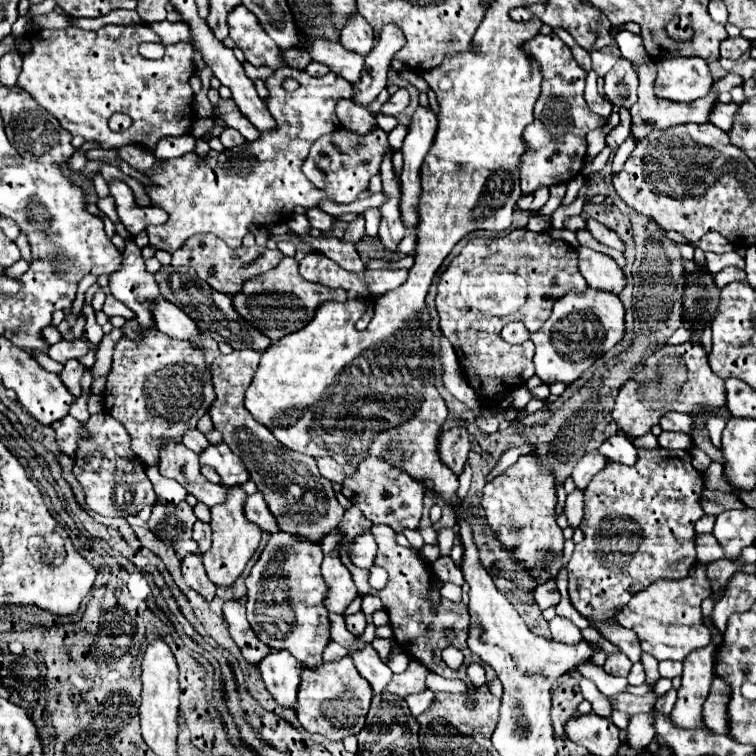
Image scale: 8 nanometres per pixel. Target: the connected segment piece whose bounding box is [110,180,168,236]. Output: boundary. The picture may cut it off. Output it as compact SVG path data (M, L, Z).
M112 180L110 184L110 194L116 200L116 212L120 222L126 226L126 230L136 236L142 230L146 230L152 224L164 224L168 220L168 214L162 208L140 208L136 206L132 198L132 190L126 182L122 180Z

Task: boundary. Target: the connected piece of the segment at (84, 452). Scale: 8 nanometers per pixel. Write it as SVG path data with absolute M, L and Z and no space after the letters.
M98 412L82 424L88 432L88 438L78 442L74 476L84 490L86 504L92 512L102 516L130 516L138 514L144 506L154 504L154 490L144 472L142 462L130 450L130 436L124 426L114 420L108 412Z

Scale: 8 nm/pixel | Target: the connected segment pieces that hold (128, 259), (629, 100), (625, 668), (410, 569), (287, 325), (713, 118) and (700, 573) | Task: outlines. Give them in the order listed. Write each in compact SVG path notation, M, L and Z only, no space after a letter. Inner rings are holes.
M132 238L126 240L124 260L122 260L120 270L110 276L110 292L116 300L124 302L128 308L136 312L136 320L130 320L124 324L124 334L128 338L136 340L136 336L142 336L144 332L154 328L154 320L148 308L150 306L148 298L154 298L160 292L158 292L154 274L146 272L142 252L134 244ZM136 326L142 326L142 330L136 332L134 330Z
M620 58L604 76L604 96L618 108L630 108L636 102L636 88L636 70L626 58Z
M614 652L614 654L608 654L606 656L606 664L604 664L604 670L612 676L626 676L632 668L632 662L622 654L622 652Z
M352 506L350 510L344 512L344 518L340 520L340 526L338 526L340 534L344 534L344 538L348 538L348 540L350 540L350 536L360 534L364 528L370 528L370 530L372 530L372 534L374 534L374 538L376 538L376 544L378 544L378 554L376 554L376 562L374 562L374 564L382 566L382 568L388 572L390 578L388 578L386 588L382 588L382 590L372 590L370 584L368 584L368 570L356 568L352 562L348 562L346 568L350 570L352 580L354 580L354 584L356 584L356 588L358 588L358 596L374 594L374 596L378 596L378 598L384 602L386 612L388 612L388 616L390 616L392 630L394 630L394 640L396 640L396 644L400 646L400 650L404 650L404 652L410 654L412 658L420 660L428 670L432 670L432 672L436 672L436 674L440 674L440 676L444 676L444 678L458 678L458 680L462 680L462 682L470 684L470 678L468 678L468 674L466 674L466 666L468 666L470 662L480 662L480 658L476 658L476 656L468 650L468 644L466 644L466 640L468 640L468 626L470 626L470 618L468 618L468 608L466 608L466 604L462 604L462 602L460 602L460 604L454 604L454 602L450 602L450 600L442 600L442 604L438 606L438 612L434 614L434 612L430 610L430 598L428 598L428 588L430 588L432 578L434 578L430 566L428 566L418 554L414 554L410 548L400 546L400 544L396 542L394 530L392 530L390 526L382 526L382 524L376 526L376 524L368 522L368 520L364 518L364 514L362 514L356 506ZM446 628L450 628L450 630L456 634L452 640L446 638L446 634L444 634ZM448 646L454 646L454 648L458 648L458 650L464 652L464 664L462 664L458 670L450 670L450 668L444 664L444 660L442 660L442 650L448 648Z
M282 258L280 266L264 274L264 280L268 284L268 292L264 294L236 294L232 298L236 312L246 318L250 324L254 324L262 334L266 334L272 340L280 340L286 334L292 334L300 328L304 328L316 314L316 308L324 302L346 302L348 292L342 288L328 288L322 284L308 282L298 272L298 262L294 258Z
M716 104L710 114L710 122L716 124L720 130L728 132L728 130L732 130L736 110L738 110L738 104Z
M696 562L696 574L684 580L660 580L646 590L634 594L630 602L616 614L616 622L638 634L642 650L656 660L684 660L692 650L710 644L712 636L704 624L700 604L712 594L712 586L706 576L706 564Z

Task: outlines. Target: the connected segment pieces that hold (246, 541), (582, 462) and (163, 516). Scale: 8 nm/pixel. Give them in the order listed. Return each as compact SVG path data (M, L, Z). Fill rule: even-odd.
M232 486L228 488L228 498L224 504L218 504L214 508L210 508L212 512L212 548L202 556L204 568L208 578L222 588L230 588L236 578L244 572L248 560L252 558L252 554L256 552L262 532L256 524L250 524L244 518L244 502L246 502L246 492L240 486Z
M592 450L592 452L584 454L584 456L578 460L578 464L576 464L574 472L572 472L572 478L574 478L574 482L576 482L576 488L586 488L588 482L590 482L606 464L608 464L608 458L604 458L604 454L600 454L598 450Z
M182 502L178 506L160 506L152 508L152 516L148 520L148 528L156 538L164 542L188 540L192 536L192 526L196 522L194 510Z

